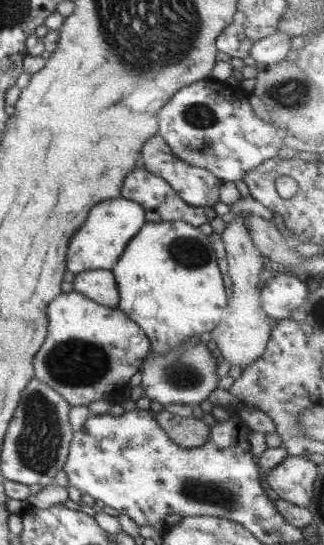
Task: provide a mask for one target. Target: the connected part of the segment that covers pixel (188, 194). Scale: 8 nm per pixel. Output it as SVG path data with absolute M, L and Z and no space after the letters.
M155 134L143 142L141 146L141 161L143 167L151 174L159 176L171 187L171 190L187 205L199 207L213 207L219 201L219 187L222 185L220 179L217 179L211 172L193 167L183 160L177 159L171 153L167 143L159 135Z

